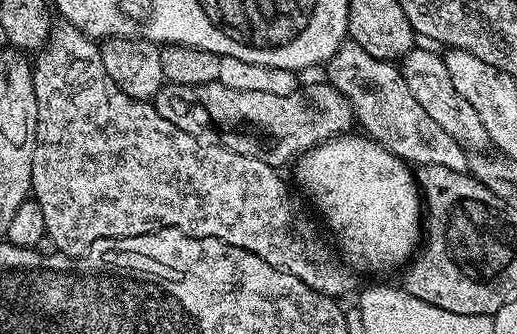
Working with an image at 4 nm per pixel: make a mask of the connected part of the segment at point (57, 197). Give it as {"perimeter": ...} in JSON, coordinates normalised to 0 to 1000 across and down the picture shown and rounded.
{"perimeter":[[[106,78],[99,90],[89,138],[81,144],[72,168],[72,177],[75,174],[74,192],[66,189],[62,201],[74,356],[64,392],[66,455],[62,458],[58,569],[64,596],[77,614],[77,626],[85,638],[89,716],[95,725],[104,725],[108,749],[122,751],[128,763],[143,763],[141,769],[157,769],[176,740],[195,731],[199,722],[246,716],[265,704],[290,704],[296,692],[335,686],[354,692],[360,704],[377,704],[389,716],[431,716],[441,734],[480,746],[487,757],[495,757],[495,769],[518,781],[534,805],[542,805],[549,817],[565,817],[565,829],[588,841],[588,853],[596,853],[613,883],[632,895],[660,898],[660,883],[669,883],[683,865],[685,823],[669,802],[667,781],[671,784],[671,778],[652,749],[646,754],[631,731],[632,707],[629,701],[623,707],[615,695],[615,680],[619,683],[617,659],[602,641],[590,605],[584,611],[580,599],[569,596],[567,578],[553,563],[551,542],[538,527],[544,521],[532,503],[491,473],[489,464],[466,464],[455,452],[443,452],[420,425],[414,425],[416,431],[389,428],[393,419],[385,407],[366,404],[356,386],[333,374],[333,362],[317,362],[317,350],[309,350],[304,317],[298,317],[292,305],[248,293],[209,231],[209,219],[197,192],[197,156],[191,132],[184,120],[168,117],[145,81],[118,78]]]}

